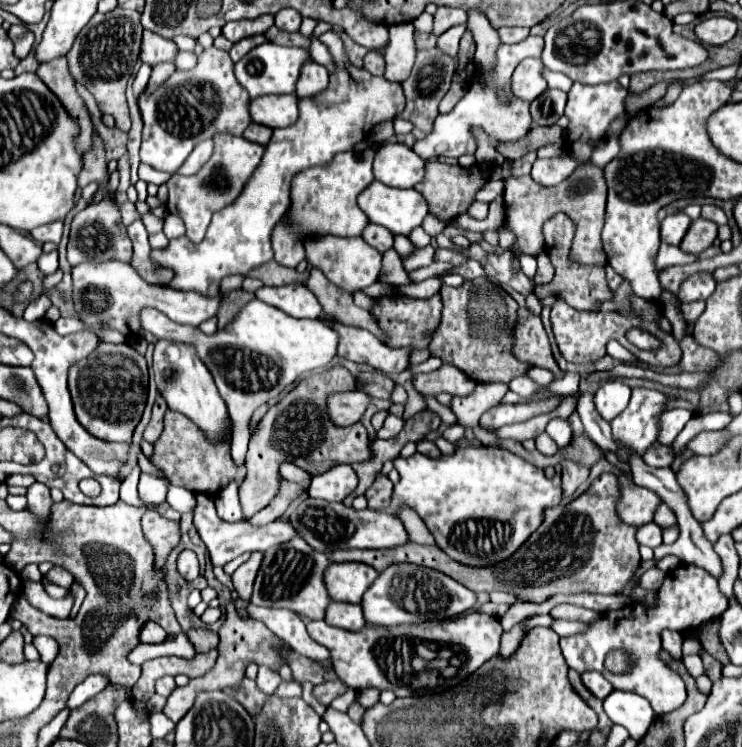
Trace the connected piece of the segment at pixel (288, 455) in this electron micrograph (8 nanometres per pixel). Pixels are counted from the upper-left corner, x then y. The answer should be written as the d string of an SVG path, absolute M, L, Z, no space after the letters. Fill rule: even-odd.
M332 367L324 373L302 379L292 391L284 395L260 421L250 439L246 455L246 477L240 485L240 505L244 519L250 519L264 509L274 493L278 493L278 467L282 461L294 461L308 473L326 473L338 463L358 463L370 459L370 441L362 423L350 427L334 427L326 413L326 397L330 393L354 391L356 379L346 367Z

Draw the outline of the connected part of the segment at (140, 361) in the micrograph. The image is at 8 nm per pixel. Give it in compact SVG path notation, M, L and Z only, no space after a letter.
M100 343L90 357L70 369L68 385L76 419L88 433L104 441L132 441L148 397L146 359L134 347Z

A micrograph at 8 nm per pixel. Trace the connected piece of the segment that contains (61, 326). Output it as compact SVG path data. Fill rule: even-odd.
M60 317L54 324L54 329L60 335L69 335L75 332L85 330L84 324L77 317L63 318Z

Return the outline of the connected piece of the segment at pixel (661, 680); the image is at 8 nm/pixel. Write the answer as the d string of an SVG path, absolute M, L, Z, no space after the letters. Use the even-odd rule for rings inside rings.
M680 563L674 571L670 571L664 579L664 585L656 593L656 601L652 605L632 601L630 605L606 611L592 623L588 623L588 629L570 637L560 639L560 647L564 653L564 659L570 669L584 673L584 671L598 671L602 673L614 689L632 691L642 695L650 701L656 715L670 713L678 709L687 697L686 687L680 676L673 670L667 670L665 663L656 660L660 652L660 635L664 629L688 633L692 629L698 629L702 623L708 623L710 619L720 617L726 611L726 597L718 589L718 581L704 569L688 563ZM612 649L626 649L634 655L634 667L630 673L614 675L604 669L604 657Z

